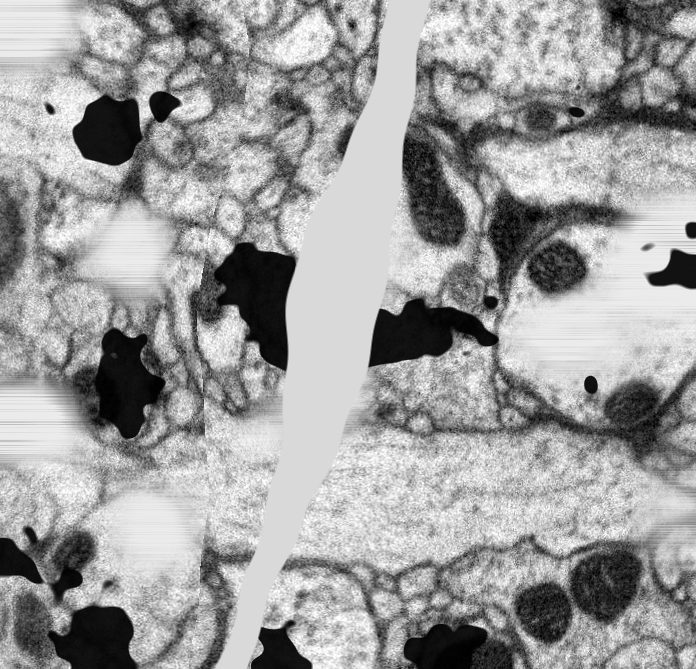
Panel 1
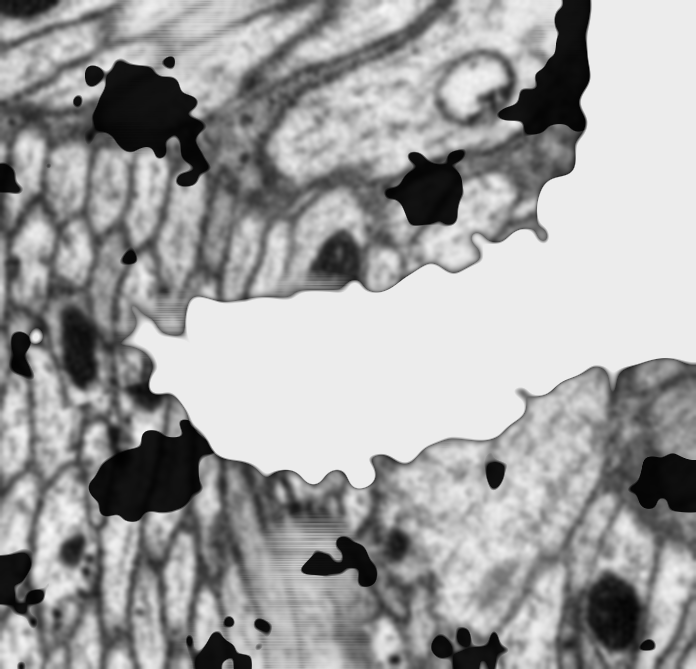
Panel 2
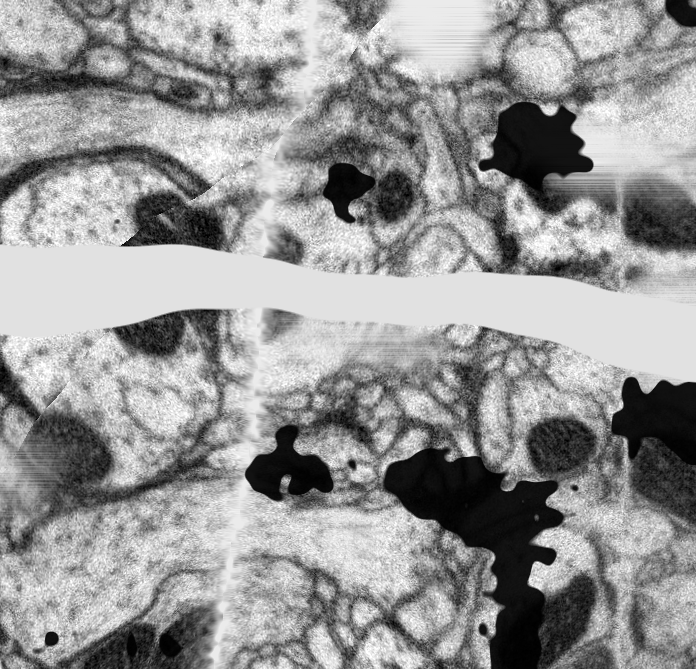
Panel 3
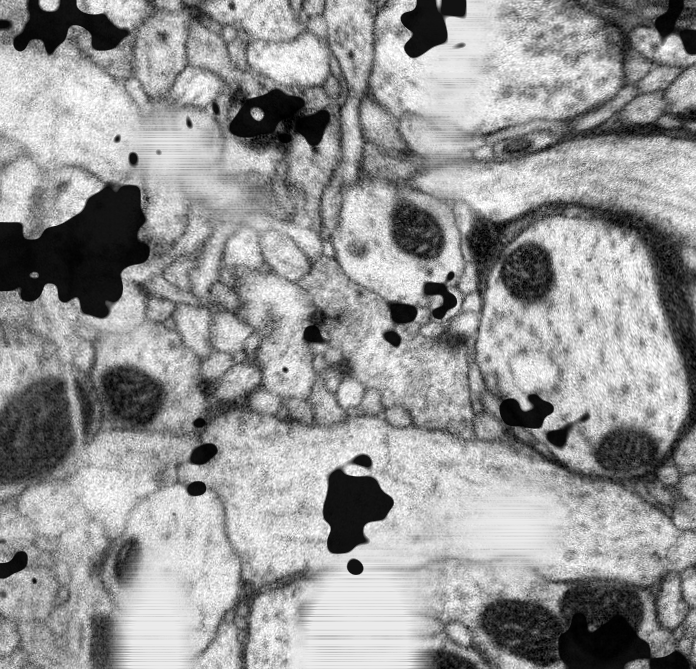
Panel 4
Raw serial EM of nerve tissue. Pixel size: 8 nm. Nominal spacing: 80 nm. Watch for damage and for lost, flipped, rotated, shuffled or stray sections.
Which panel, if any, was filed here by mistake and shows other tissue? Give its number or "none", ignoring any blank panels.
2

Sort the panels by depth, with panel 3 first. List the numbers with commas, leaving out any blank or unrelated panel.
3, 4, 1

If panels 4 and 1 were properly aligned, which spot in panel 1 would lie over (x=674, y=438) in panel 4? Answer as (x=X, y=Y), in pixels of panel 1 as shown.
(x=681, y=385)

